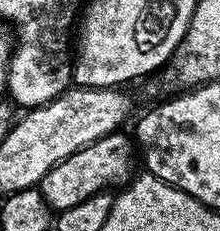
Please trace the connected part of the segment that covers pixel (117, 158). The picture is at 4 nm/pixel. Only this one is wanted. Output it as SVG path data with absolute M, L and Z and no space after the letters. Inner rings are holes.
M123 133L105 135L92 141L84 149L69 155L64 161L52 165L48 173L38 183L37 189L49 205L51 212L61 213L72 209L72 205L80 205L88 197L101 194L107 189L118 189L129 184L135 174L136 147ZM131 143L131 144L130 144ZM114 187L114 188L110 188Z

